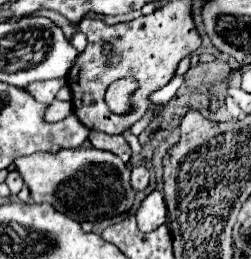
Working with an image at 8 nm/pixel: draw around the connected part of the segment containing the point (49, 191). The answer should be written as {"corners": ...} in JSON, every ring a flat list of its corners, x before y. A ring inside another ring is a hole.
{"corners":[[96,148,62,150,58,154,36,152,16,158,16,170,22,174,36,204,48,202,76,222,100,222,126,214,134,206,136,190,130,186,130,166,116,154]]}

